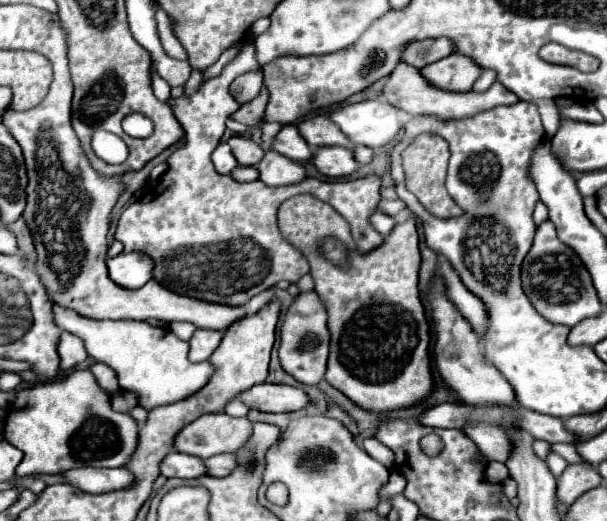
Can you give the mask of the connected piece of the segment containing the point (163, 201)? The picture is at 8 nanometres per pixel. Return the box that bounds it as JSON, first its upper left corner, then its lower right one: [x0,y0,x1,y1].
[116,41,384,305]

